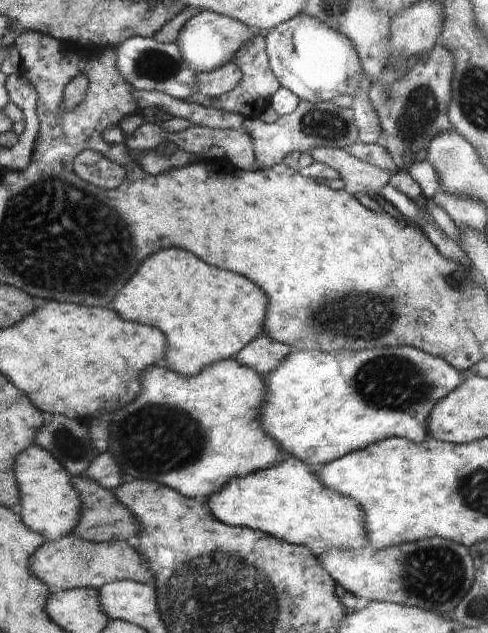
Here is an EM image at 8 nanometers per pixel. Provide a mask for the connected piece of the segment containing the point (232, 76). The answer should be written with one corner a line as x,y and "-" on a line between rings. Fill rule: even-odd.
230,62
213,72
197,72
196,79
199,86
197,92
215,98
237,87
241,81
241,71
234,62

